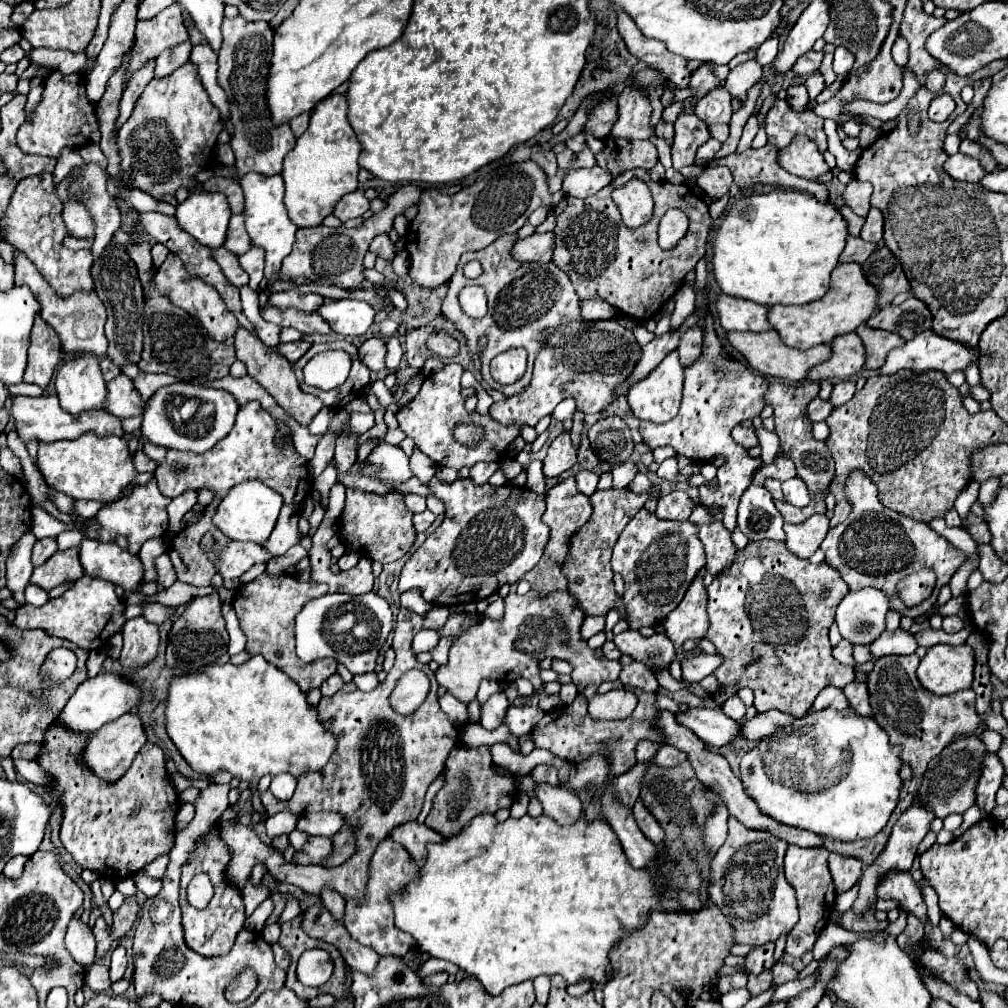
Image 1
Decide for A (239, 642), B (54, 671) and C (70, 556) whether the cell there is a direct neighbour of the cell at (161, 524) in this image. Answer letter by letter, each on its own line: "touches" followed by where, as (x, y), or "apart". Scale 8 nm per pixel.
A: apart
B: apart
C: apart

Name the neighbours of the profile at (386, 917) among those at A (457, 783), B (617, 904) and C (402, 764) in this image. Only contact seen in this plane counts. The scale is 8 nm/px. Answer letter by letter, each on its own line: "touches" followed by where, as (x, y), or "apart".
A: apart
B: touches (393, 909)
C: touches (367, 871)

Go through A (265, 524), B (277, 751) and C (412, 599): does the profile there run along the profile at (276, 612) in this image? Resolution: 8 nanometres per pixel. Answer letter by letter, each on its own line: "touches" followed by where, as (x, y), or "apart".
A: apart
B: touches (282, 672)
C: apart

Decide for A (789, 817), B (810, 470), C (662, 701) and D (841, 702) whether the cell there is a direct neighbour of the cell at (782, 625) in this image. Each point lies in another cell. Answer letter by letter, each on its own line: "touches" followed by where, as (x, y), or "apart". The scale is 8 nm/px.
A: touches (804, 715)
B: apart
C: apart
D: touches (821, 690)

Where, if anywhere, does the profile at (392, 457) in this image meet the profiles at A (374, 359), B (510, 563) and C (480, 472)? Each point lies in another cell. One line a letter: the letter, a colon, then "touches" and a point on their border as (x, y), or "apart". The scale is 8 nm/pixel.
A: apart
B: touches (381, 478)
C: apart

